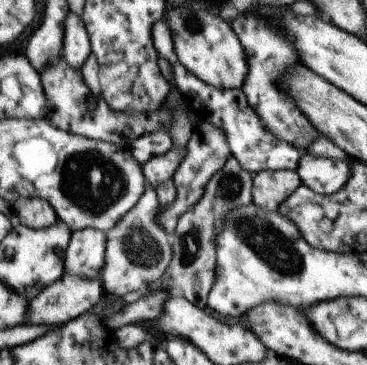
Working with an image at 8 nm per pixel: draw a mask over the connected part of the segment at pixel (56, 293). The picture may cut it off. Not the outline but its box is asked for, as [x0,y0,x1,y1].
[23,272,105,326]

